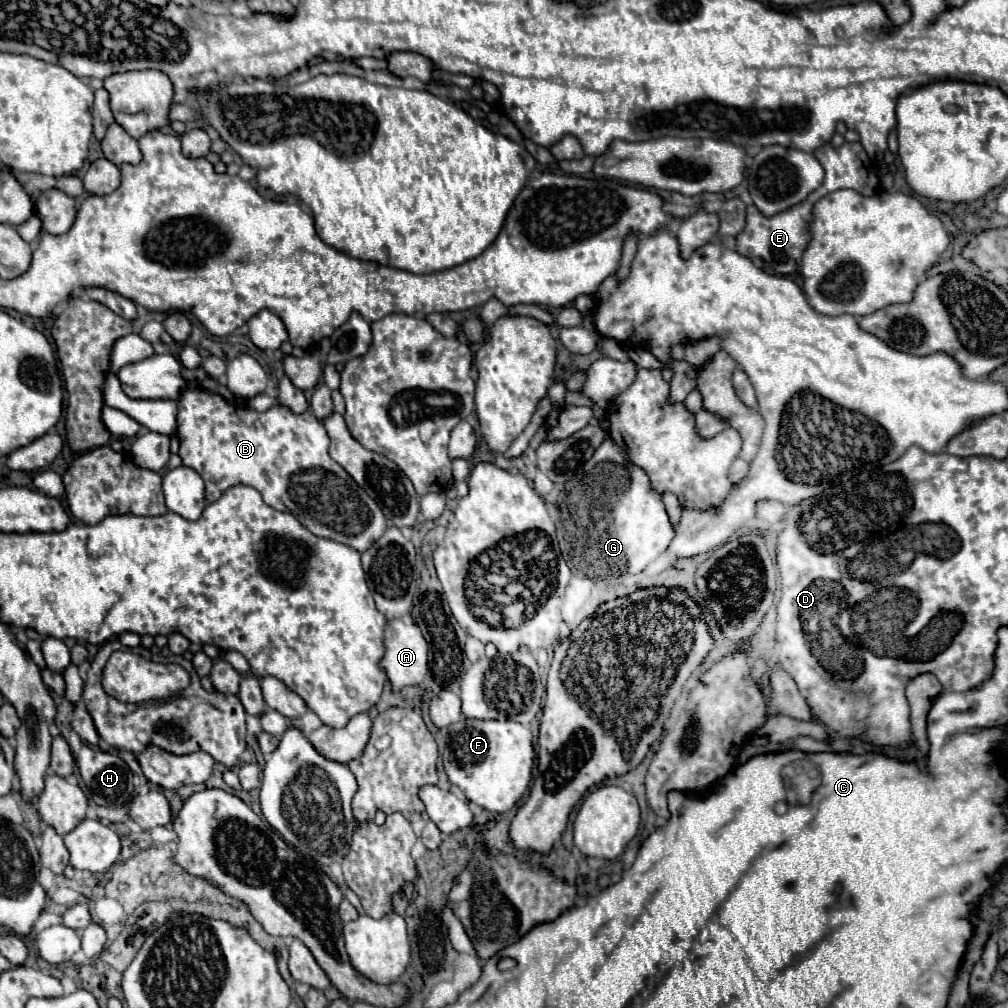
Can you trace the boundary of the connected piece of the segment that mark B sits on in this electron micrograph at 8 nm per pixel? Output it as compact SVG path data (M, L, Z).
M190 387L178 399L178 437L178 455L186 467L202 475L208 503L218 501L220 495L234 485L250 485L262 493L270 507L280 509L278 503L282 503L310 533L350 545L360 553L370 549L386 531L386 517L378 503L344 471L342 465L330 457L330 437L324 425L316 421L312 411L296 415L284 405L274 405L268 411L258 413L248 407L232 405L220 395L208 393L206 389Z

